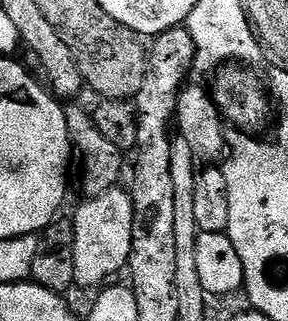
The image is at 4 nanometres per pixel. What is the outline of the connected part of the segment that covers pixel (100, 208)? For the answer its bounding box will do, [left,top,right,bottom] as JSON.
[72,186,134,289]

